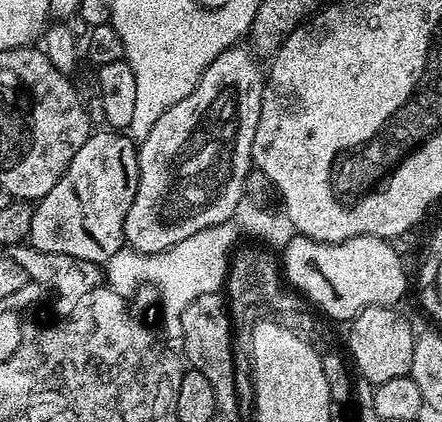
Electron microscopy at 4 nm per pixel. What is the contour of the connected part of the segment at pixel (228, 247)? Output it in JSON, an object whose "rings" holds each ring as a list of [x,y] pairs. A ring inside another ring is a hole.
{"rings":[[[230,221],[210,226],[159,253],[121,249],[105,264],[106,285],[128,300],[134,299],[140,286],[154,287],[161,308],[162,333],[175,340],[182,339],[180,318],[189,304],[198,296],[218,293],[226,285],[230,257],[239,240],[233,234],[235,225]]]}

